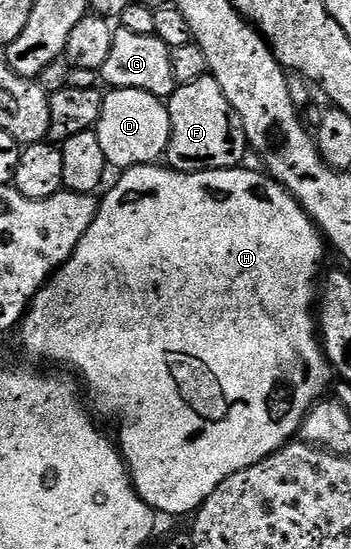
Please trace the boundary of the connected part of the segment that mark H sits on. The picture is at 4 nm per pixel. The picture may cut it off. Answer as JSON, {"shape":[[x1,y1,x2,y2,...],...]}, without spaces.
{"shape":[[155,163,152,165,137,165,125,170,119,177,122,178,110,190,108,190,109,188,105,190,105,193,107,192,106,198,104,196,101,198,98,214,94,216,92,227,88,227,88,231,80,239,80,243,76,247,76,251,59,269,54,270,50,280,38,290,38,294,31,301,25,317,20,322,22,349,30,357,47,357,48,360,55,361,58,364,55,366,65,367,67,370,73,371,84,382,84,389,88,394,88,401,92,406,93,412,99,418,101,418,100,416,115,417,118,420,116,444,121,452,123,461,126,463,130,481,134,484,134,490,138,492,140,499,144,503,148,503,148,507,153,509,155,514,162,515,162,513,167,513,170,517,182,517,185,513,193,515,206,502,208,495,212,495,212,491,216,491,216,487,220,487,220,483,224,483,224,479,236,475,236,471,244,471,248,467,260,463,260,459,272,455,277,449,282,448,283,445,289,445,291,441,295,440,296,434,302,428,302,420,306,418,307,411,317,401,323,400,327,396,326,388,330,385,332,366,330,360,326,357,326,352,322,350,320,334,316,324,314,276,322,269,322,260,326,257,328,242,322,236,318,226,314,224,314,220,300,207,298,200,283,185,262,171,246,170,243,167,239,167,236,169,205,169,199,173,178,173,165,164]]}

